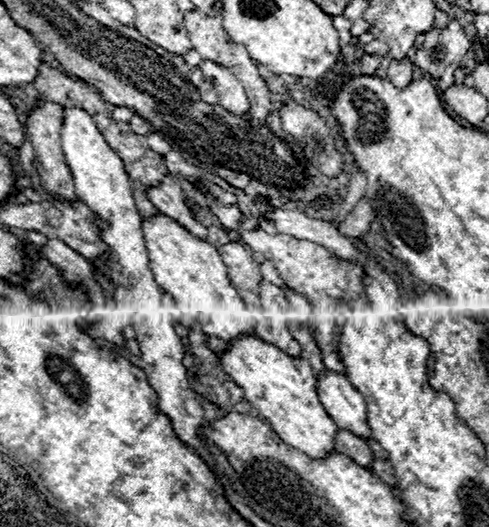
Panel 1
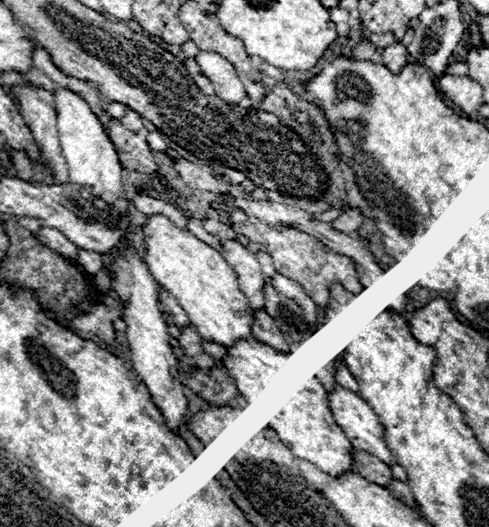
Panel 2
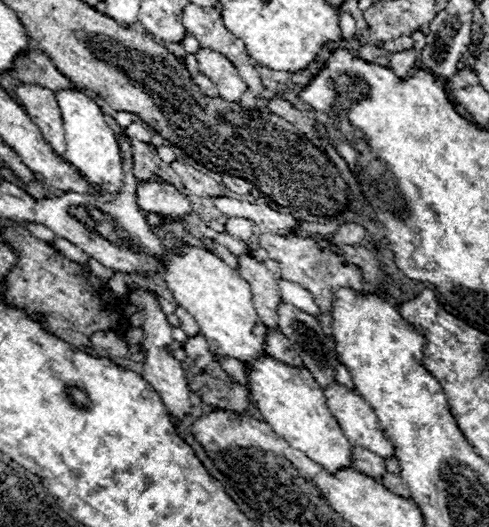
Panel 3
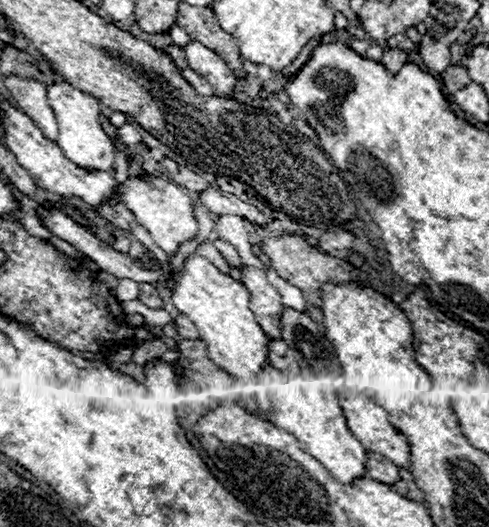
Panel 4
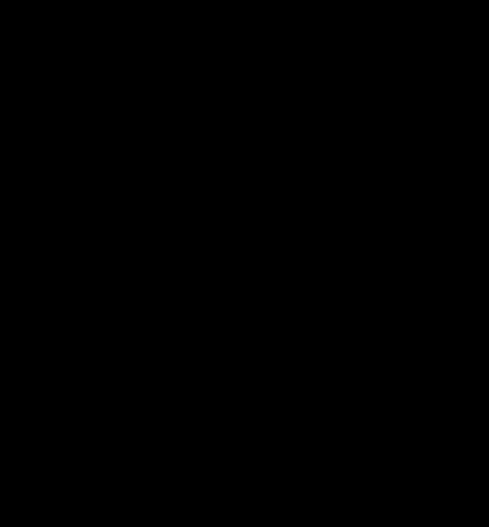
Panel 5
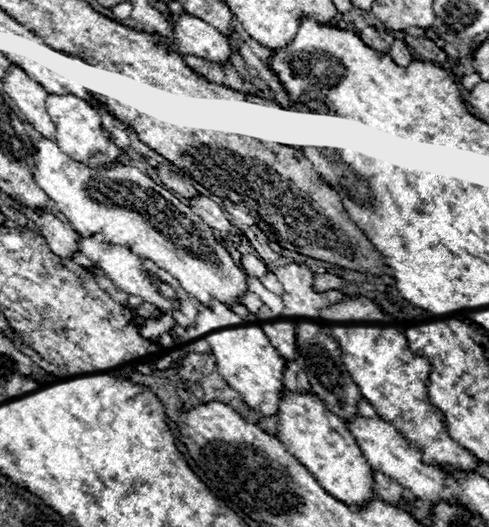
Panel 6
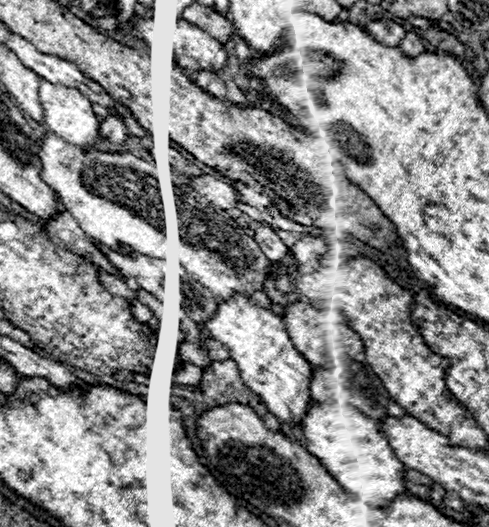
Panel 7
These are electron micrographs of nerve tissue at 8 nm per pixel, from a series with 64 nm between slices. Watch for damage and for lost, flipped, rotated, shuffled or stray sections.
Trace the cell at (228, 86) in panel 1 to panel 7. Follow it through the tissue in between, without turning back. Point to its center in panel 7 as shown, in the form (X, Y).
(193, 48)

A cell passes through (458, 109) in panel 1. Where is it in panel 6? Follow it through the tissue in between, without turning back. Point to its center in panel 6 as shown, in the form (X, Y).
(486, 98)

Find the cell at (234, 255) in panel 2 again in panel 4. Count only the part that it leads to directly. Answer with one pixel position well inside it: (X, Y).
(266, 303)

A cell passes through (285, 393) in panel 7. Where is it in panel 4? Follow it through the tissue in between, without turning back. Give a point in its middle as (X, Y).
(220, 308)

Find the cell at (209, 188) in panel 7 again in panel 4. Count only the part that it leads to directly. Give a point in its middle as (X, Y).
(220, 206)

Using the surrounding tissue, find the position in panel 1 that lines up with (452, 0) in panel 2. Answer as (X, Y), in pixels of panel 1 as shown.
(459, 10)

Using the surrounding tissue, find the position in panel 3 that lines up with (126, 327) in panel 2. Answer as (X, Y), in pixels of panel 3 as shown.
(136, 336)

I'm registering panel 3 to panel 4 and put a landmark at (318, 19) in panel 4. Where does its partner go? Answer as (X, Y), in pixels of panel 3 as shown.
(324, 19)

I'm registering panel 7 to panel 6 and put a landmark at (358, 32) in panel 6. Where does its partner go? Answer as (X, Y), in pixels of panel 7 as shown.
(365, 31)

